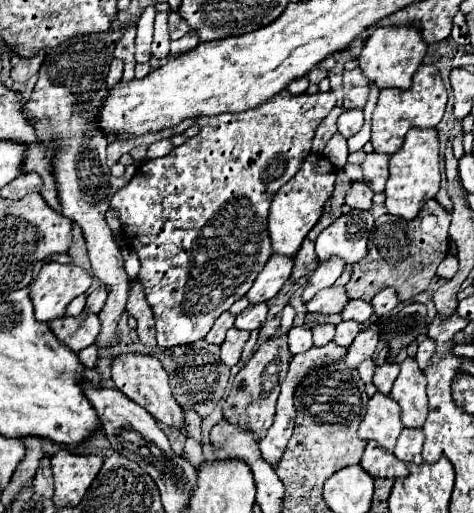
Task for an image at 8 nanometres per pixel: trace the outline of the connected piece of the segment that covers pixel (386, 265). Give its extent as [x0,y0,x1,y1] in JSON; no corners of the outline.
[345,199,451,301]

